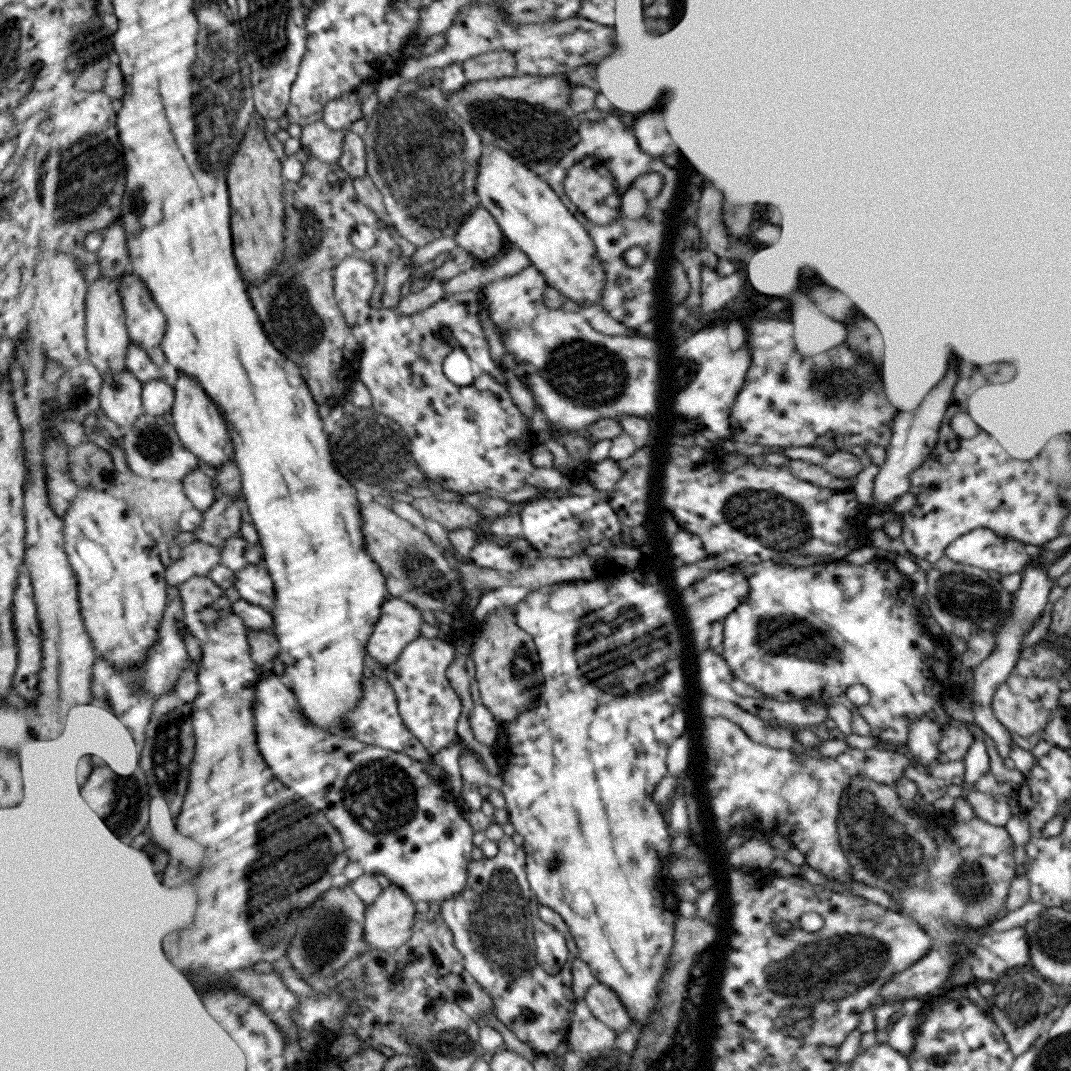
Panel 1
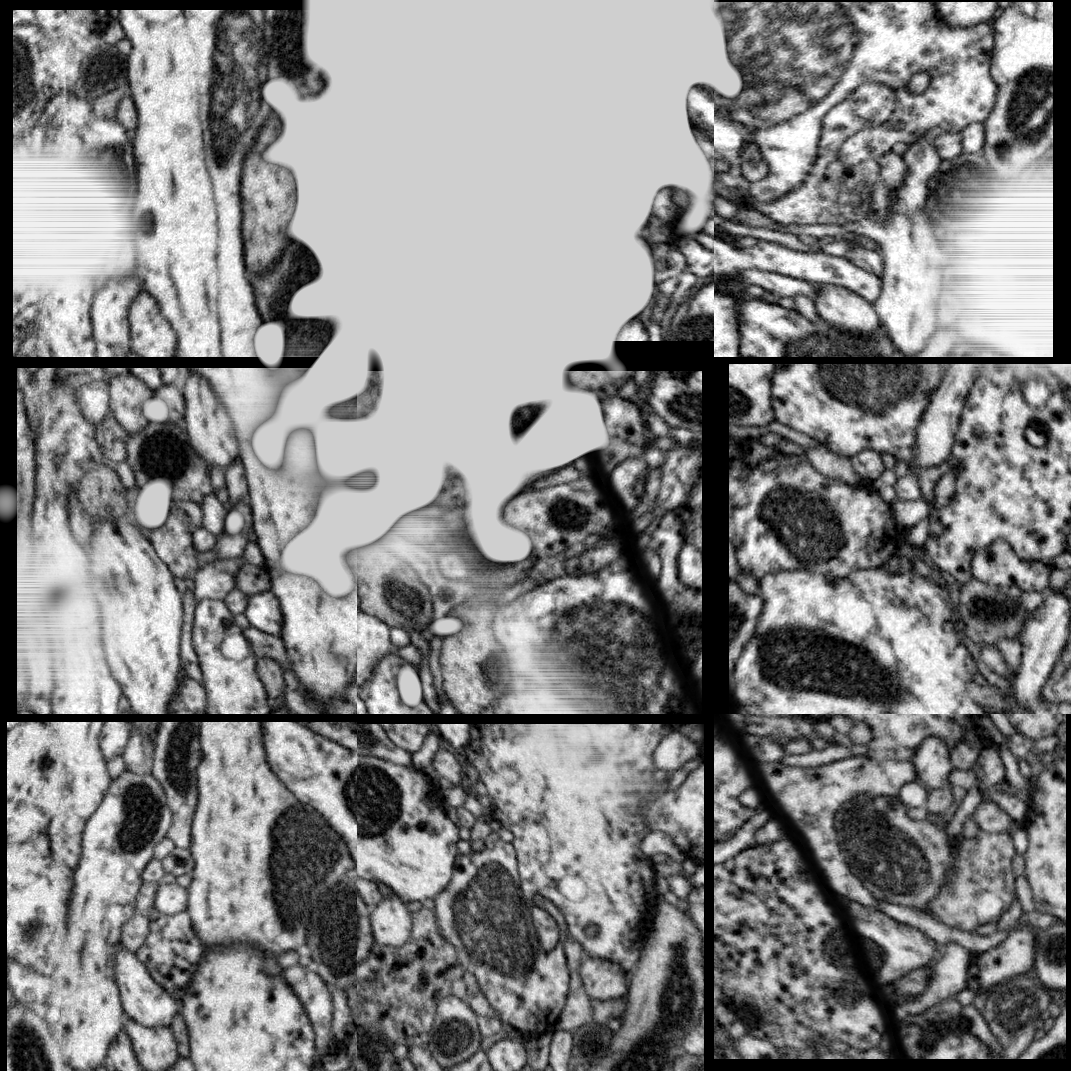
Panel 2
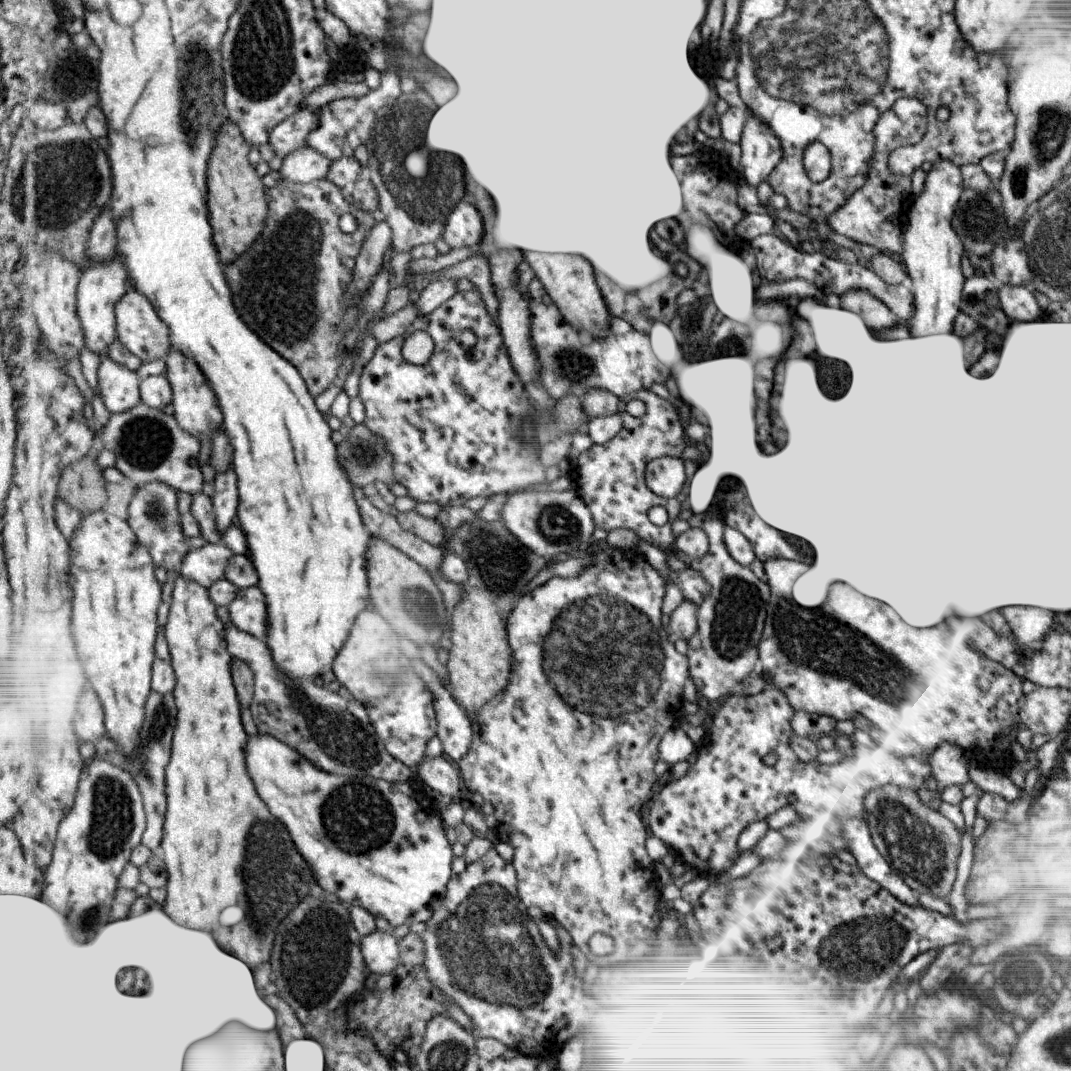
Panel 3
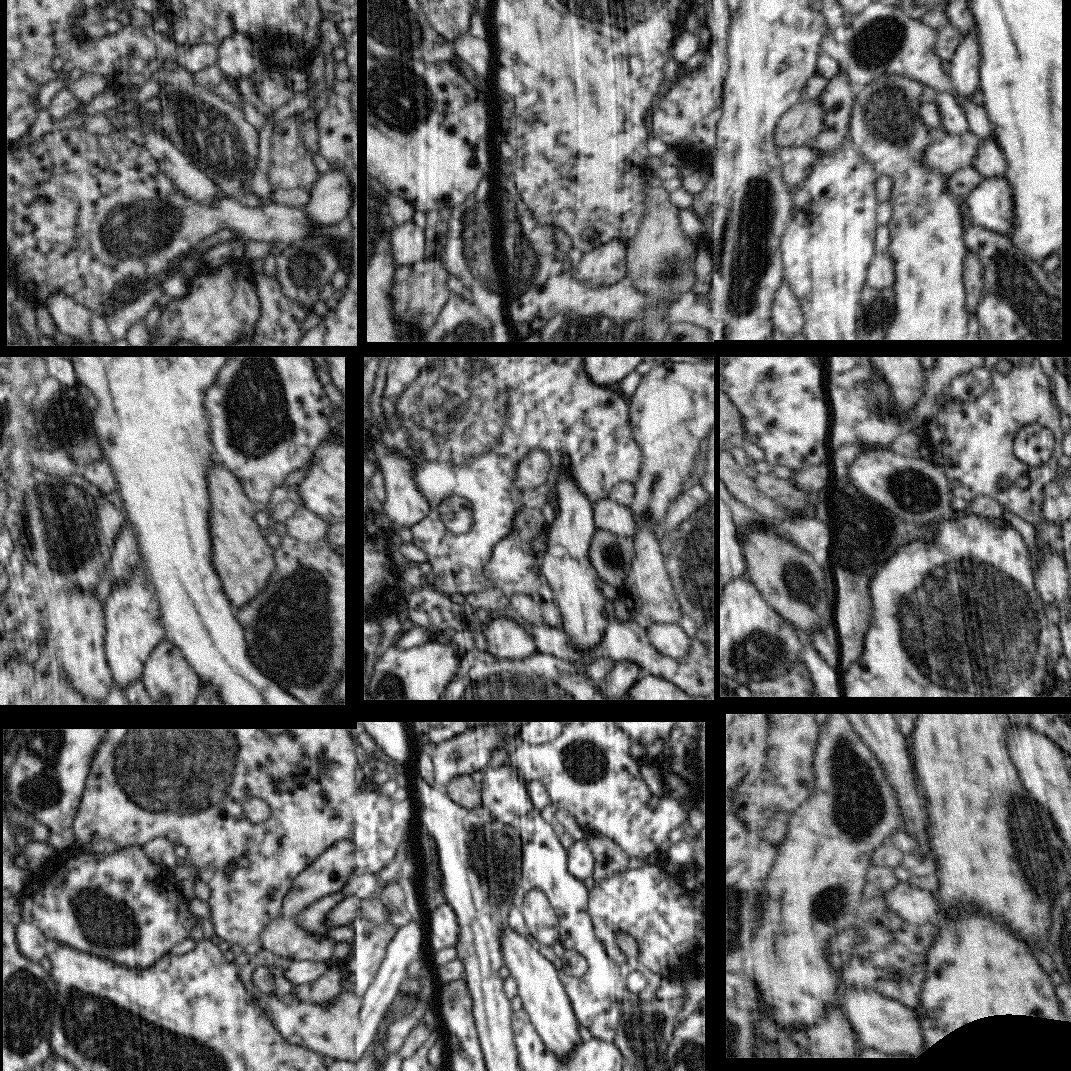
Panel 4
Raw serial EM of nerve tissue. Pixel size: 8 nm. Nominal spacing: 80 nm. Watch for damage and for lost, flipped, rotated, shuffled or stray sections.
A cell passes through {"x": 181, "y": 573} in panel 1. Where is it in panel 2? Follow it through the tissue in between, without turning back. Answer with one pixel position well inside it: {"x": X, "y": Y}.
{"x": 216, "y": 581}

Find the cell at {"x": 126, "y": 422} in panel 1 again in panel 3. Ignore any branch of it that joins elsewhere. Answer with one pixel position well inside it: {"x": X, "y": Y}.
{"x": 120, "y": 389}

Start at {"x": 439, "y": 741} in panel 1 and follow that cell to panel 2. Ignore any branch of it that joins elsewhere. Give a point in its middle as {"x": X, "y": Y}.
{"x": 394, "y": 699}

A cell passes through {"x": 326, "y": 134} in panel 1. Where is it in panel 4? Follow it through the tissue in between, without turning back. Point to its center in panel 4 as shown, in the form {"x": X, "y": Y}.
{"x": 308, "y": 526}

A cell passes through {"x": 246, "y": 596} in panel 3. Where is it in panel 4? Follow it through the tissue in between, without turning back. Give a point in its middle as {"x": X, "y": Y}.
{"x": 992, "y": 203}

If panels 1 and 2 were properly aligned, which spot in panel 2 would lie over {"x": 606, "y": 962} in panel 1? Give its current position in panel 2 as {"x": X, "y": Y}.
{"x": 592, "y": 940}

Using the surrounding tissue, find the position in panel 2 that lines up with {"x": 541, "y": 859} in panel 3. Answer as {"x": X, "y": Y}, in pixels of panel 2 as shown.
{"x": 539, "y": 846}

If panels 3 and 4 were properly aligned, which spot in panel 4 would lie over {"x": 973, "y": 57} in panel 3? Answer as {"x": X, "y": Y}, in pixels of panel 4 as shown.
{"x": 592, "y": 397}

